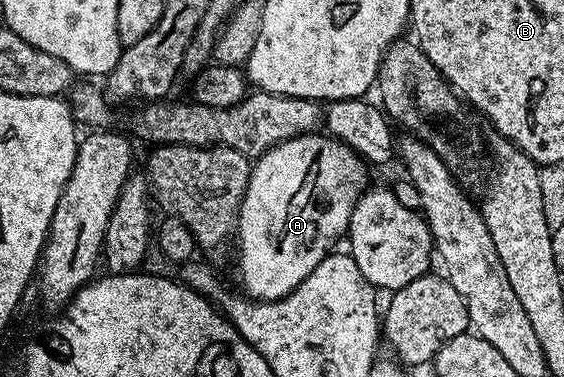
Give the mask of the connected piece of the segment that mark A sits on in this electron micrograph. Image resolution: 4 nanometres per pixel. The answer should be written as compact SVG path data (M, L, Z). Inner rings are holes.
M312 133L309 135L298 135L292 139L286 139L284 143L278 143L276 147L271 147L265 154L258 156L254 160L249 183L245 189L245 197L239 206L239 222L237 224L237 243L239 239L239 279L243 282L242 290L246 292L252 300L270 301L273 299L281 299L286 295L293 293L301 281L305 281L305 277L309 277L309 273L313 273L313 269L317 269L317 265L321 265L321 261L327 255L332 254L335 242L339 238L346 236L349 231L351 214L355 208L355 202L359 200L361 192L368 186L367 175L363 172L365 168L364 160L360 159L355 152L350 151L338 139L330 134Z

